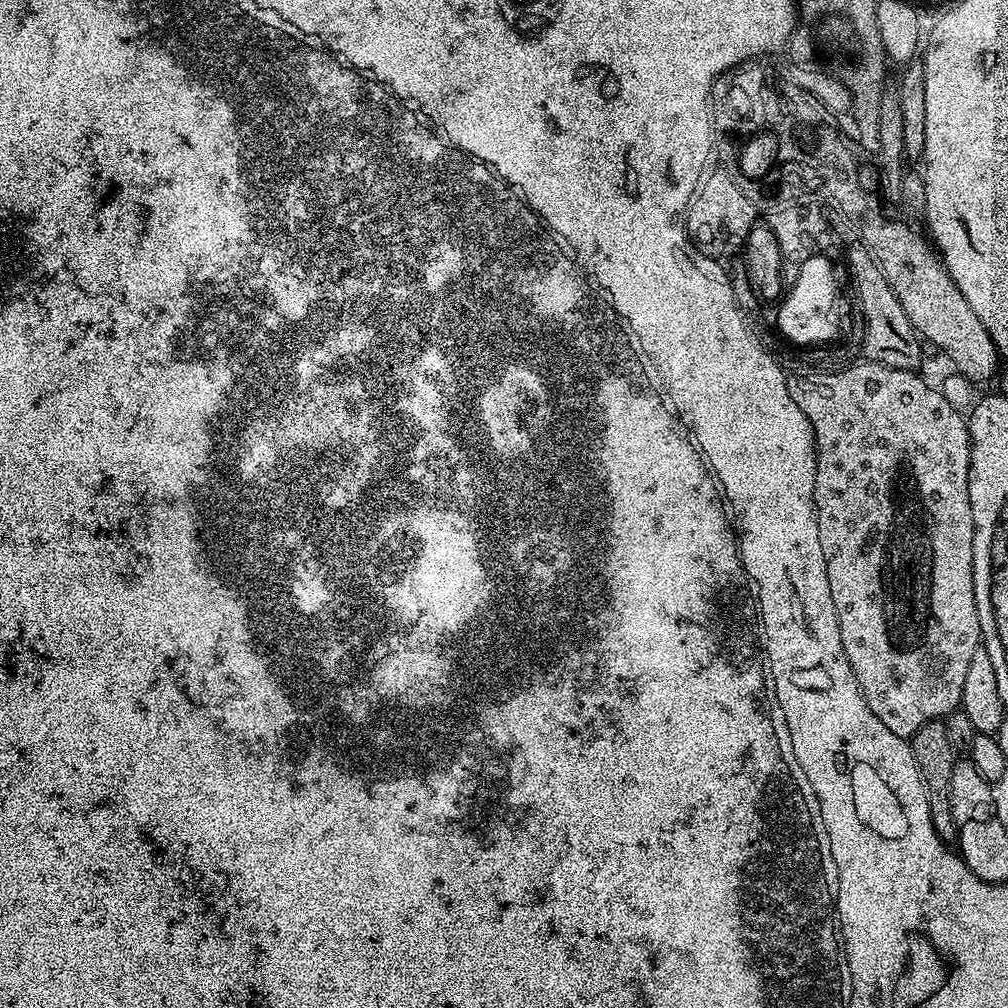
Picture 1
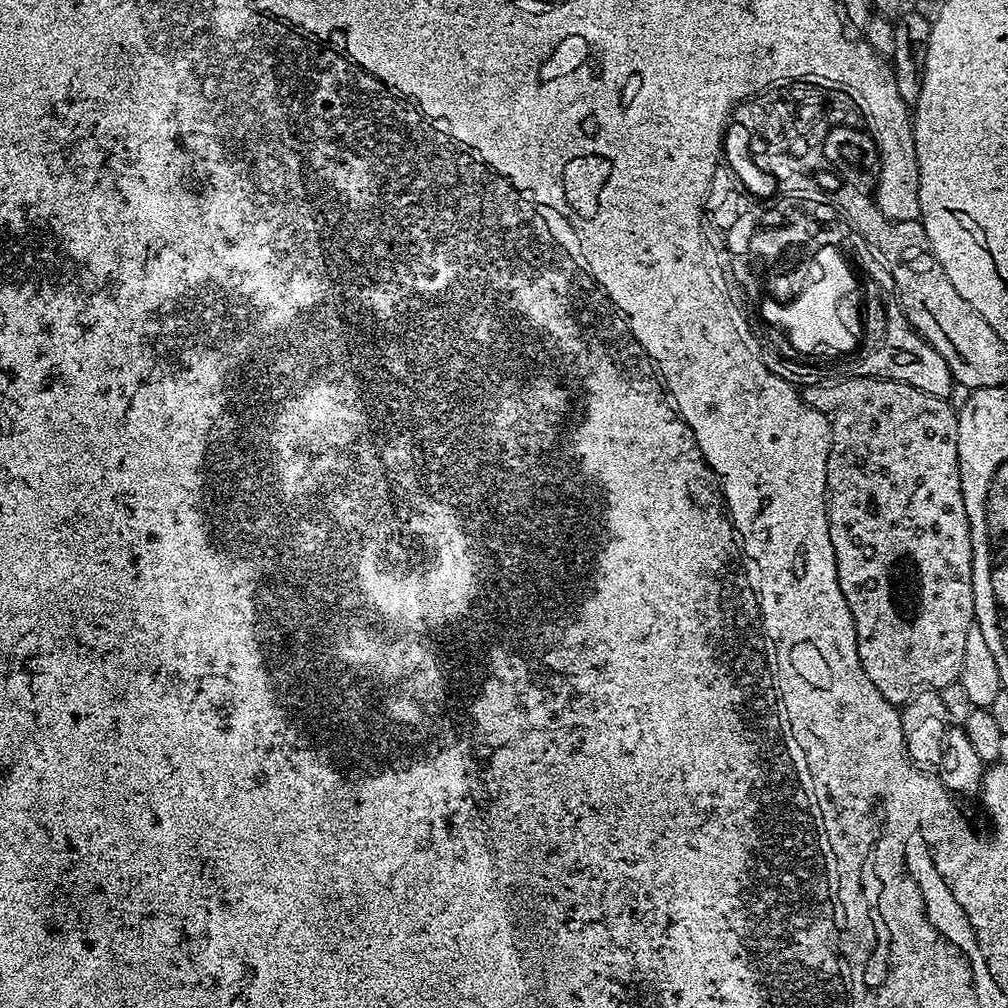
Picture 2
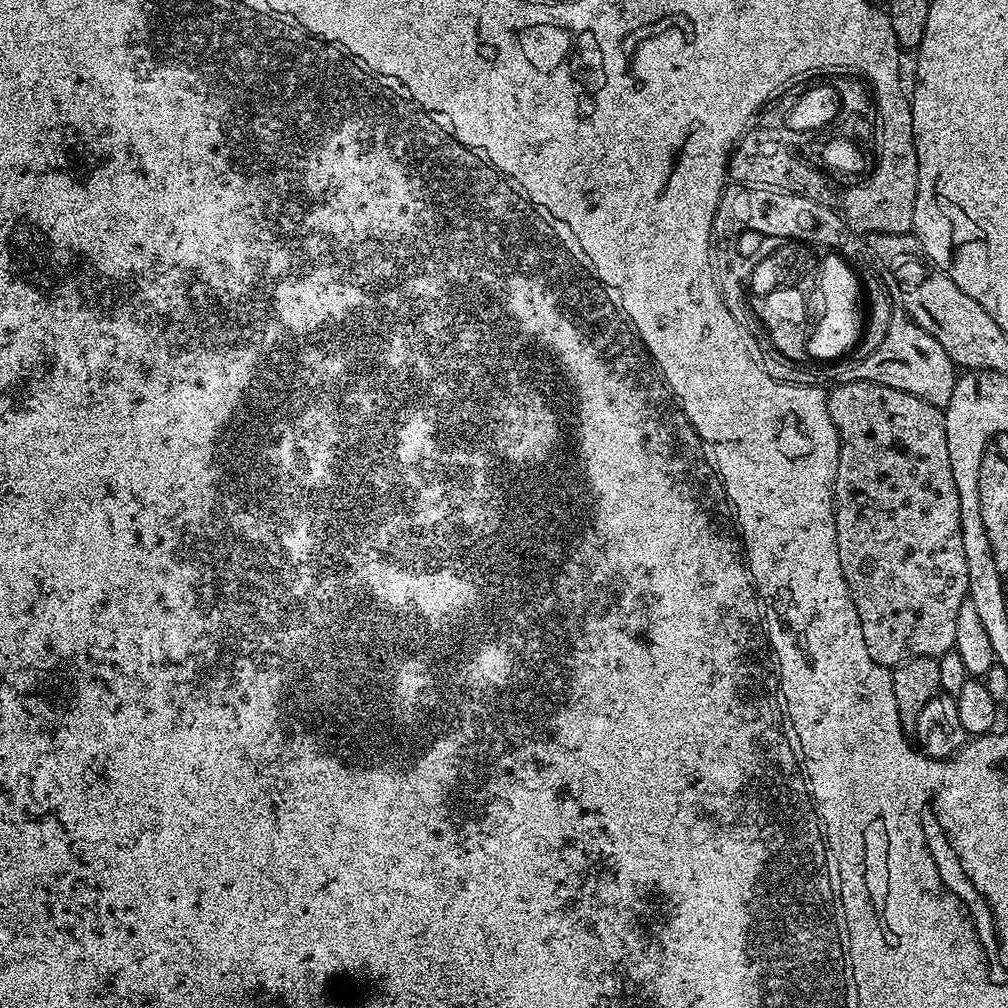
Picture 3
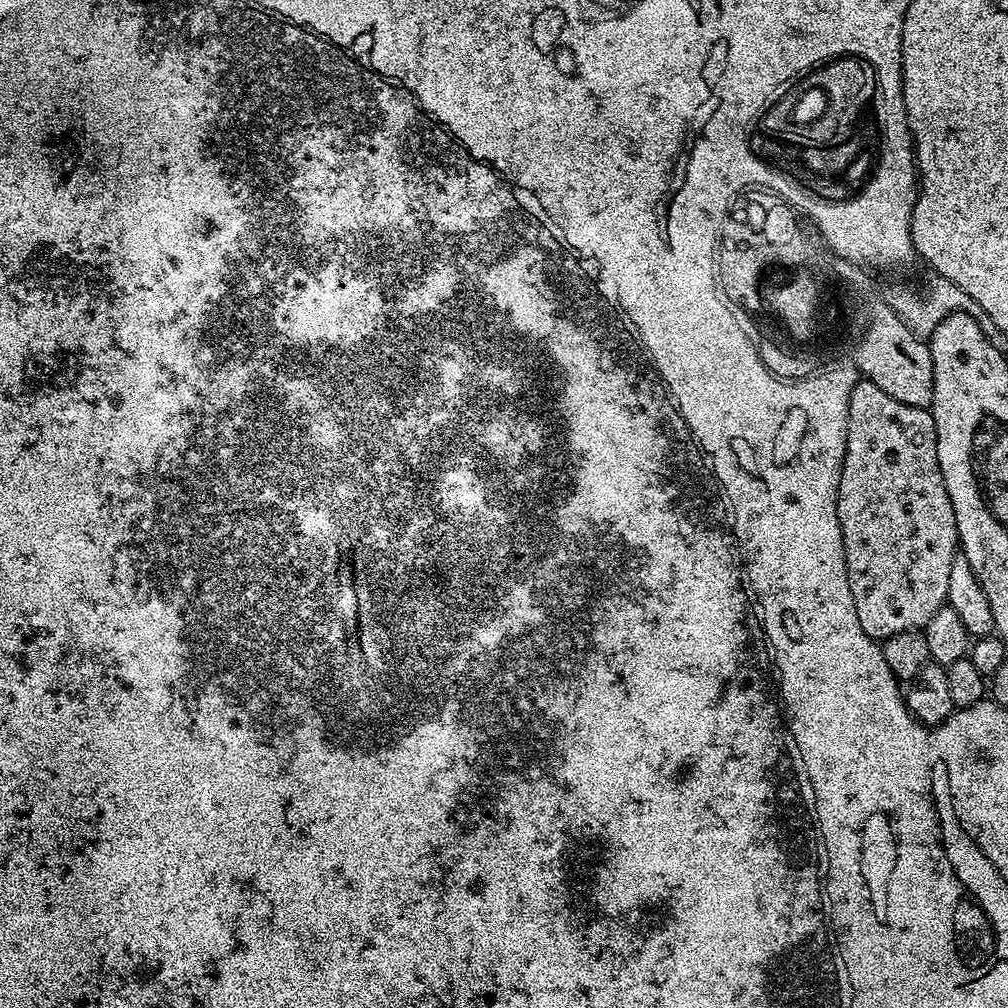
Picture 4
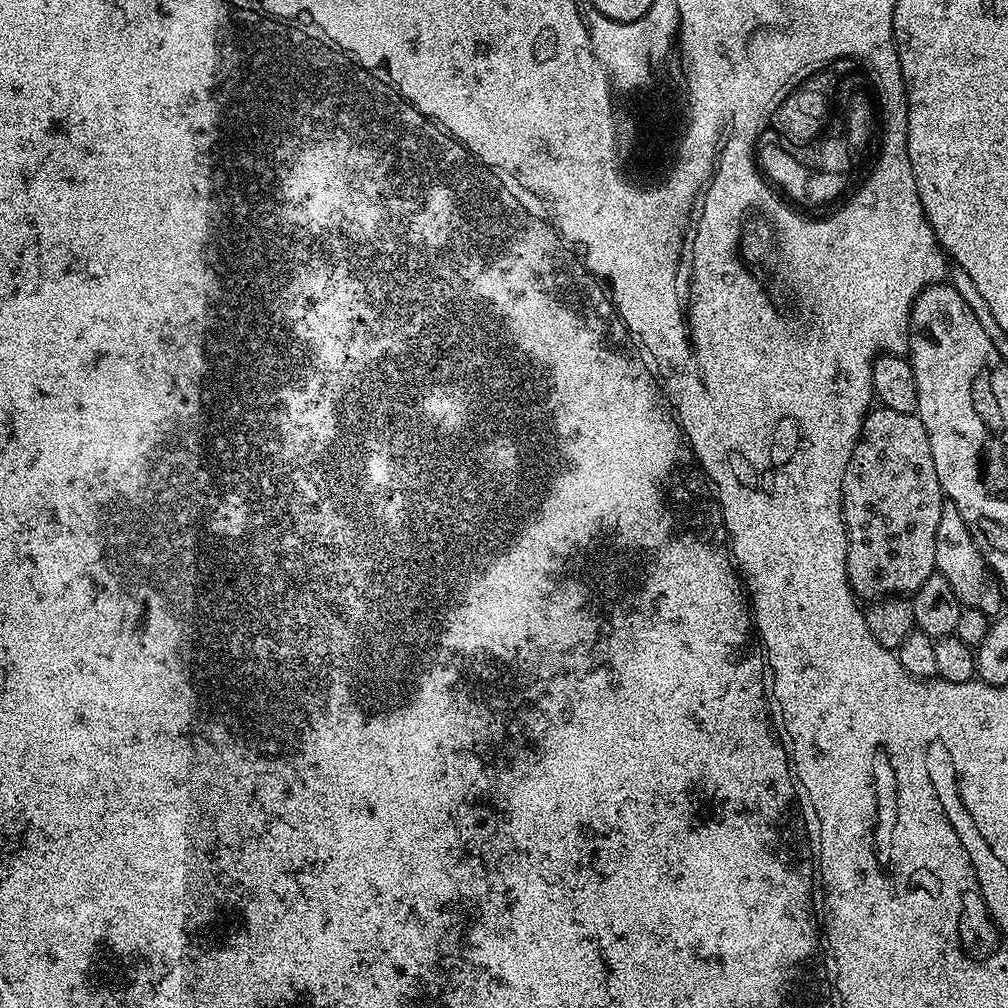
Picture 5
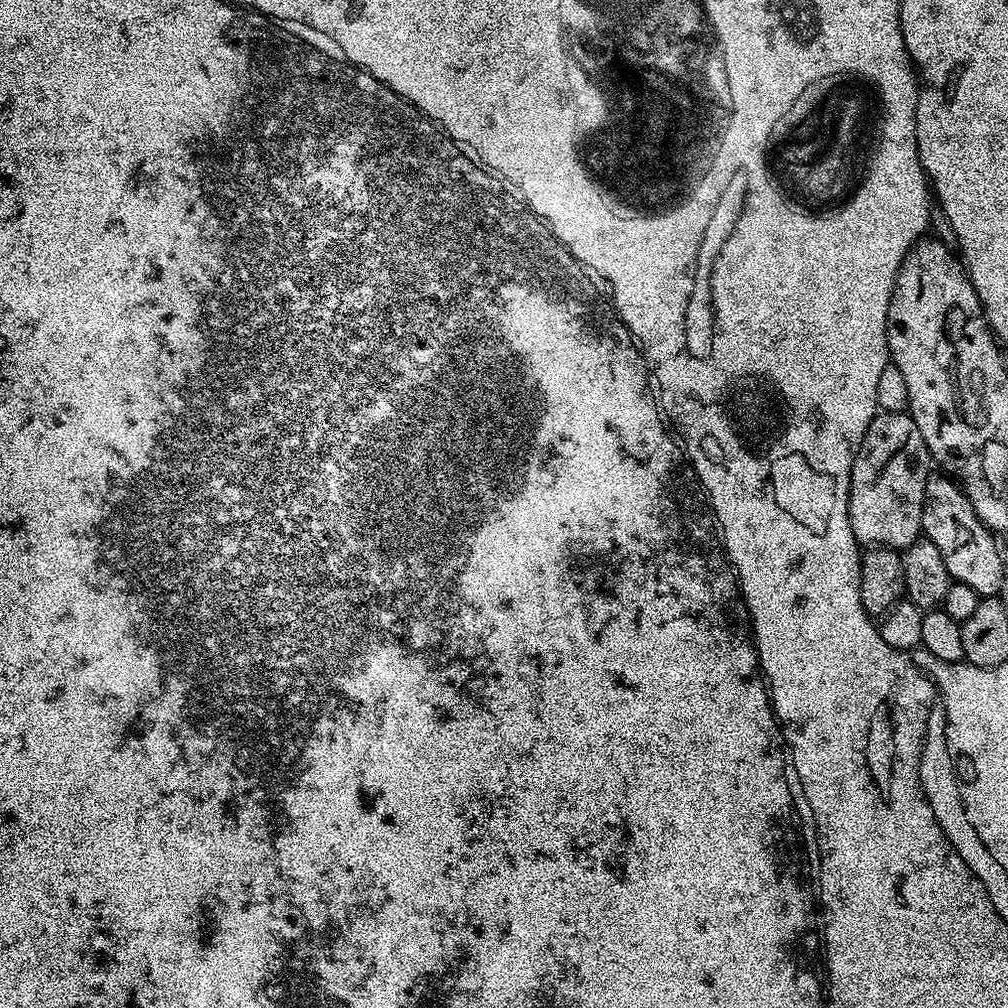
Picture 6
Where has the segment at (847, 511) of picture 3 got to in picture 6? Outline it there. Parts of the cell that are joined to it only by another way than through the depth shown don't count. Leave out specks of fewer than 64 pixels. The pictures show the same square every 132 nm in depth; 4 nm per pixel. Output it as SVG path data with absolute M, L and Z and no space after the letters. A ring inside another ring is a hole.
M880 412L873 418L856 451L848 491L848 517L857 541L864 546L911 548L922 532L926 482L933 472L934 461L912 415Z

